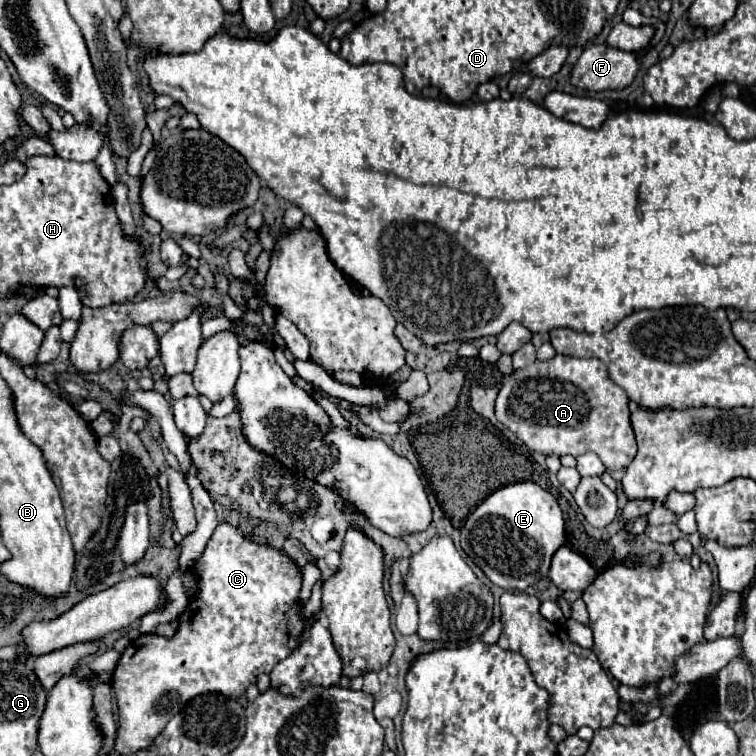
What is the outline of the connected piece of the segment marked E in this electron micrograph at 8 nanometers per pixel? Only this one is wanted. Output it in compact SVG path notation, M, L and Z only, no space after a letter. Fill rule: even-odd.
M516 482L516 484L508 484L492 492L468 516L460 532L462 532L462 550L468 554L468 558L478 568L482 568L482 572L490 578L490 582L504 590L520 590L520 592L524 592L526 588L534 586L538 580L548 576L550 560L554 552L566 540L564 538L564 516L562 516L562 510L556 498L534 482Z

